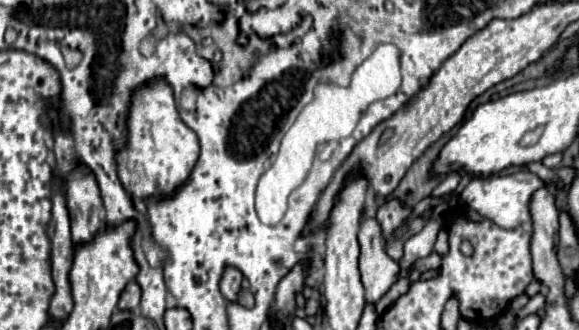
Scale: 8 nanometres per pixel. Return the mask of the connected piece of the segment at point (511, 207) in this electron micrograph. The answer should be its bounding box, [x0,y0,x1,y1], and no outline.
[460,172,546,228]

